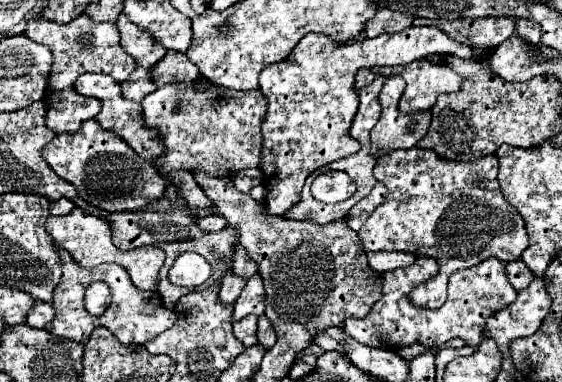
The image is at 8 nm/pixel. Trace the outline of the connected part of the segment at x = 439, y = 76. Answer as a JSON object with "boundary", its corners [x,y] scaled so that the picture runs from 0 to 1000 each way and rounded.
{"boundary":[[[738,157],[724,173],[667,173],[664,188],[685,188],[689,199],[696,194],[710,194],[721,215],[724,215],[724,230],[710,262],[710,288],[721,293],[721,298],[731,298],[731,293],[749,293],[749,288],[763,288],[778,251],[785,246],[802,246],[802,241],[813,241],[817,225],[820,225],[820,204],[802,183],[802,173],[795,168],[767,168],[763,157]]]}

